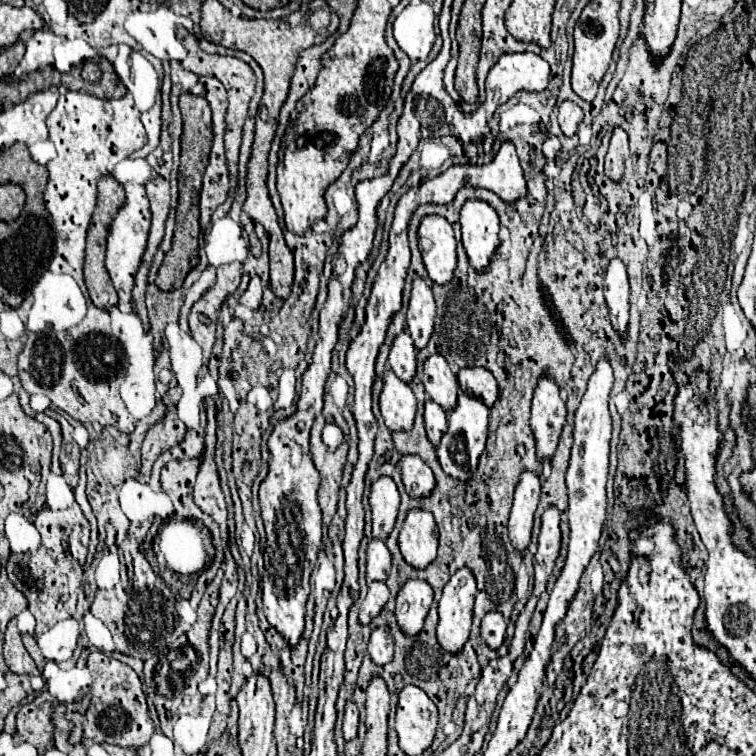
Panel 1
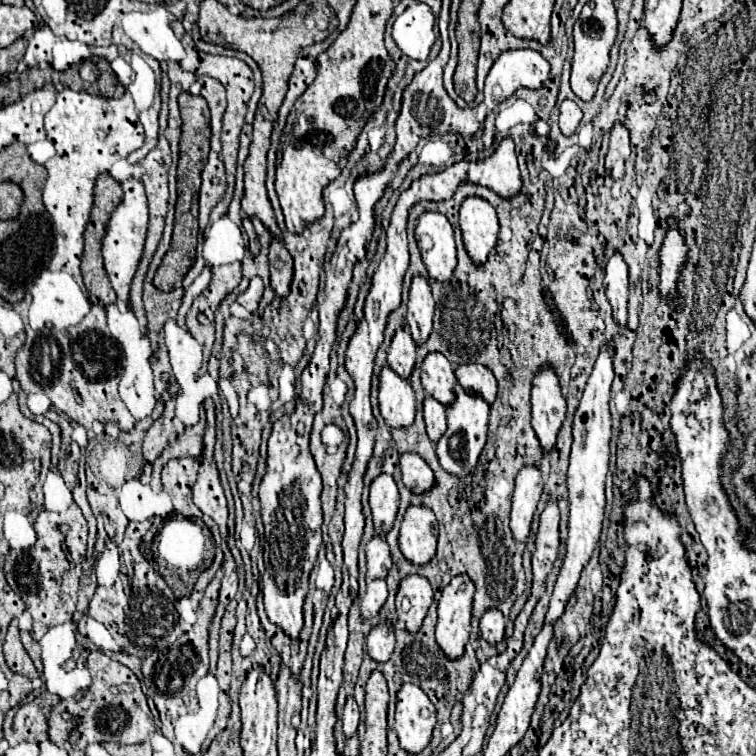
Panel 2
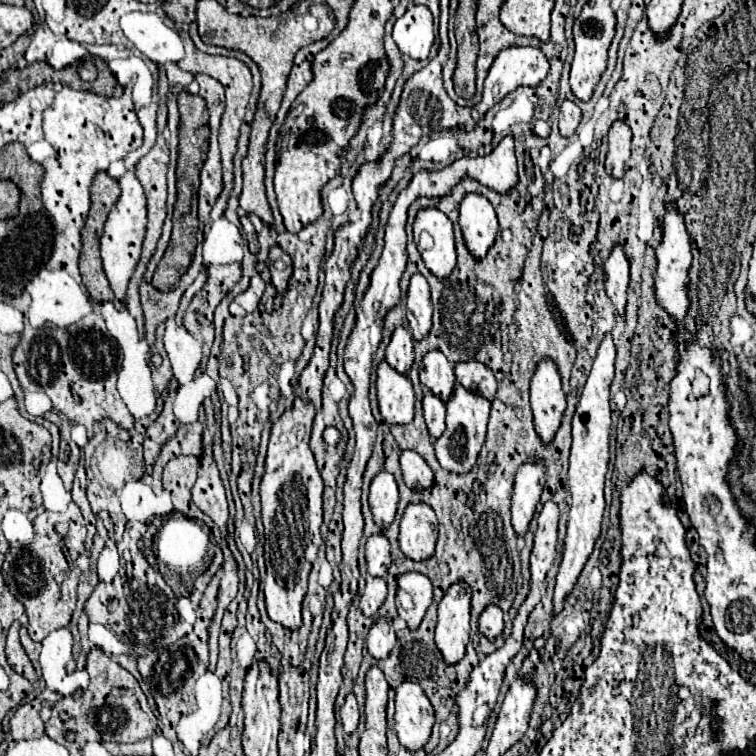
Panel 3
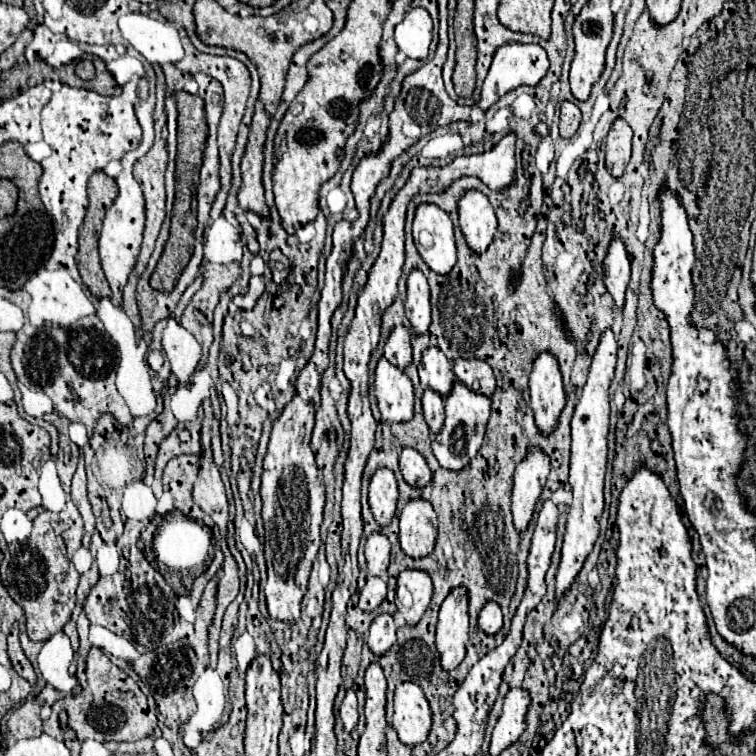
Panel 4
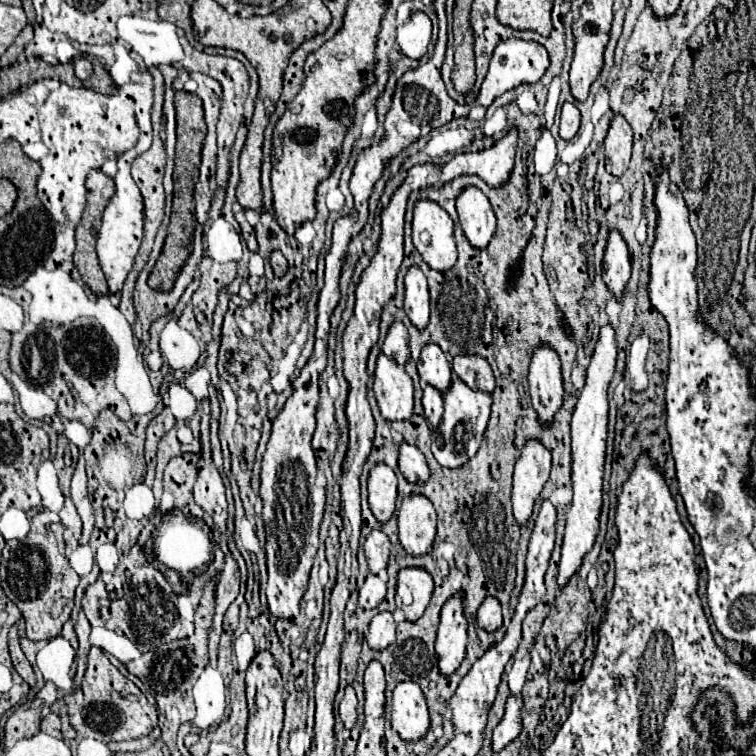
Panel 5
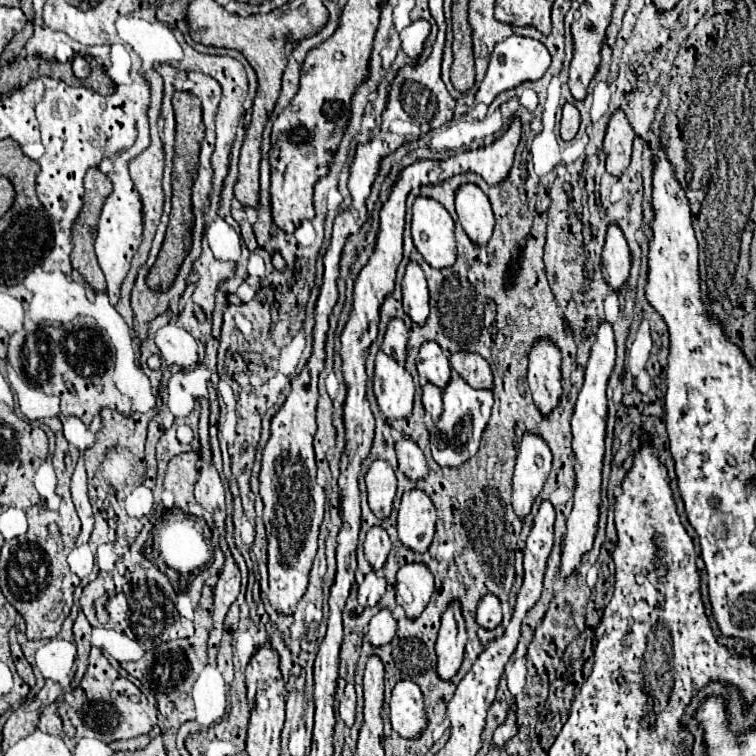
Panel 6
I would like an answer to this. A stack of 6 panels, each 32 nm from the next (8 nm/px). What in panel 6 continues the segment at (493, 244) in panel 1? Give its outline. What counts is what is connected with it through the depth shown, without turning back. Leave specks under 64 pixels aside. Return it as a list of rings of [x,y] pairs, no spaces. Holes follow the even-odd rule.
[[[464,184],[456,194],[456,212],[468,238],[484,246],[494,230],[494,214],[488,196],[478,186]]]

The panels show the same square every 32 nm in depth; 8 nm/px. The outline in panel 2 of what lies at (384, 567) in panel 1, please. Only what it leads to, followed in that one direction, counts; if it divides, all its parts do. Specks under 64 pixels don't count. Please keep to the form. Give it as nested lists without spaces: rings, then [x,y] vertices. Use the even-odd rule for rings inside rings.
[[[374,536],[366,544],[366,558],[368,558],[368,576],[386,578],[386,574],[392,566],[392,558],[390,558],[390,550],[388,550],[388,544],[384,538]]]

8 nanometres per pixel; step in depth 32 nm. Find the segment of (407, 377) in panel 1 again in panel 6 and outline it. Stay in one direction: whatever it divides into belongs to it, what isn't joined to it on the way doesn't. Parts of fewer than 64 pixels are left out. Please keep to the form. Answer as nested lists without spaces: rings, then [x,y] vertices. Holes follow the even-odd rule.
[[[398,318],[390,320],[388,330],[384,334],[384,342],[382,342],[382,352],[392,356],[398,364],[404,364],[406,356],[408,356],[406,344],[408,344],[408,330],[406,330],[404,322]]]

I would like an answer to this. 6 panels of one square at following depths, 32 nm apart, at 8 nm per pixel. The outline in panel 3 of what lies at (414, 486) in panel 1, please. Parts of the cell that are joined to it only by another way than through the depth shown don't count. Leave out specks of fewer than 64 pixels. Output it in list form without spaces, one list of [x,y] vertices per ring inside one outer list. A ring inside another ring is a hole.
[[[404,450],[400,456],[400,468],[404,476],[404,484],[412,490],[424,490],[430,488],[434,482],[434,474],[426,460],[414,452],[414,450]]]

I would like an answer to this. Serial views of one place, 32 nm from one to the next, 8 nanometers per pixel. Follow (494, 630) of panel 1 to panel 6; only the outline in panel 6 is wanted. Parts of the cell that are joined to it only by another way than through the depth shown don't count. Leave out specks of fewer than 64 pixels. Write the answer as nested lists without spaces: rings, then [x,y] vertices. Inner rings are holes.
[[[486,594],[480,600],[478,612],[476,612],[476,622],[478,622],[478,626],[482,626],[486,630],[494,630],[502,622],[500,600],[494,594]]]

